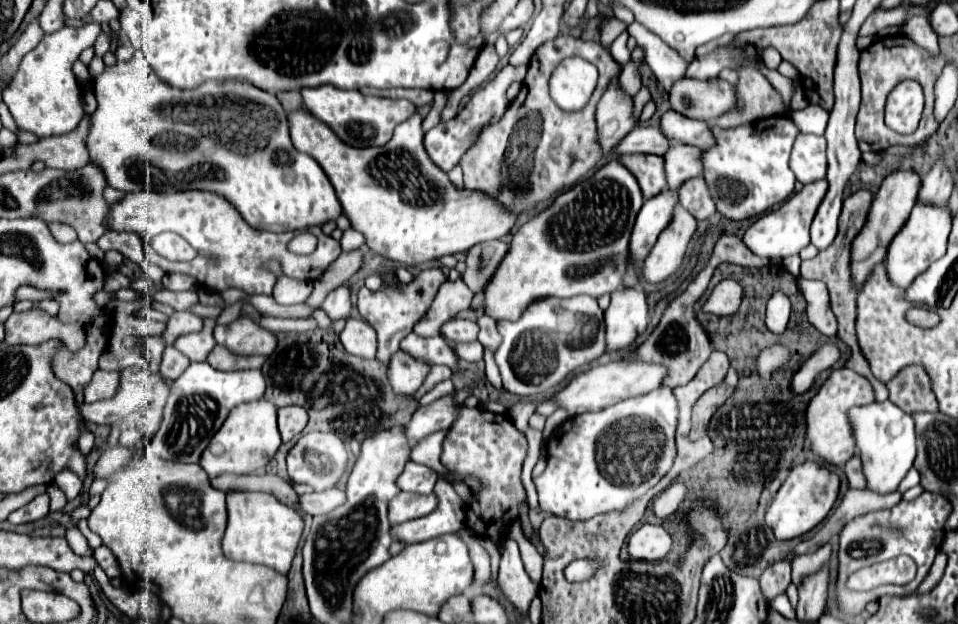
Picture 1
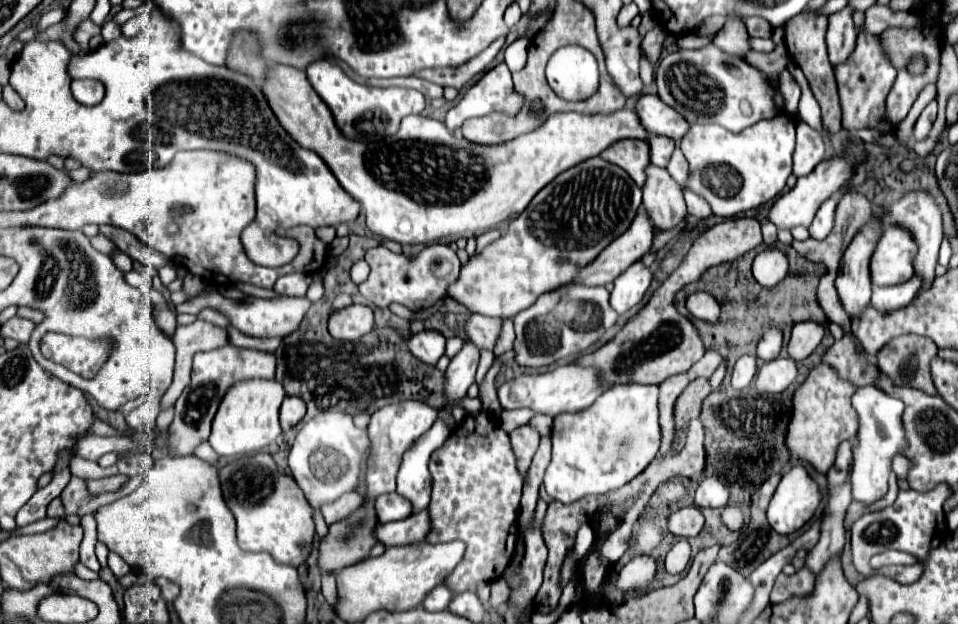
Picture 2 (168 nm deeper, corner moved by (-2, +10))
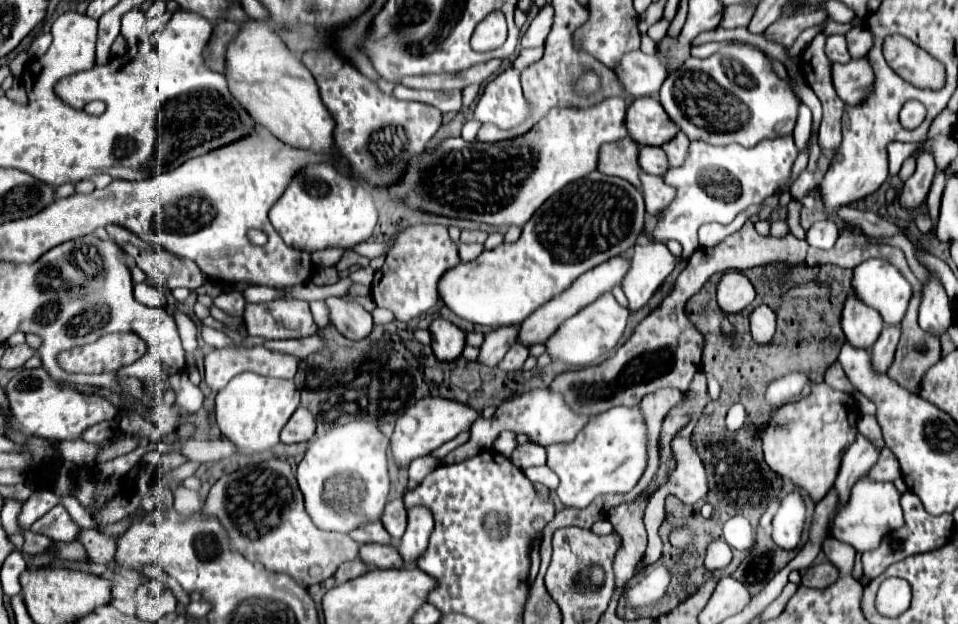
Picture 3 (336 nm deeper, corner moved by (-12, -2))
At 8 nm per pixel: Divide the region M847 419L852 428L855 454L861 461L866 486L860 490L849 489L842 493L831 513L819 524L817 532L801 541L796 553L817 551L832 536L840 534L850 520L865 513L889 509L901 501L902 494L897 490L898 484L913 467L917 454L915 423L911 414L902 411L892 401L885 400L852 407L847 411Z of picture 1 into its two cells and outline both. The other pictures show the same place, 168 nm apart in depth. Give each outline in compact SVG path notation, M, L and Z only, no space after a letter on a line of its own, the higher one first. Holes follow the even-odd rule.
M885 400L852 407L847 411L847 419L852 428L855 454L859 456L866 479L865 488L880 495L897 491L898 484L913 467L917 454L915 423L911 414Z
M868 488L849 489L840 495L838 503L819 524L817 532L801 541L796 553L808 554L817 551L820 546L827 544L832 536L840 534L850 520L865 513L889 509L897 505L901 501L901 497L902 494L898 490L890 494L880 495Z

